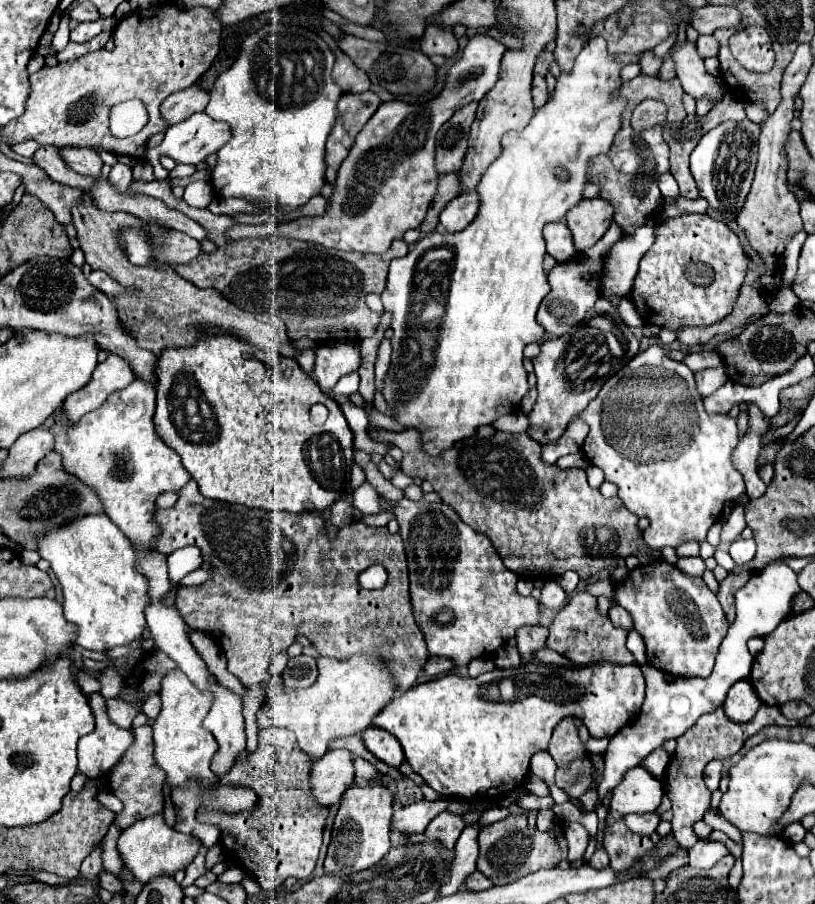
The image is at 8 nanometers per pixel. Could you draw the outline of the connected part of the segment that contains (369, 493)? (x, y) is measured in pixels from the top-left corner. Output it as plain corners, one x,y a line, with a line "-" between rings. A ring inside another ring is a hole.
362,483
352,497
352,505
362,513
362,515
378,515
380,505
378,505
378,493
370,483

